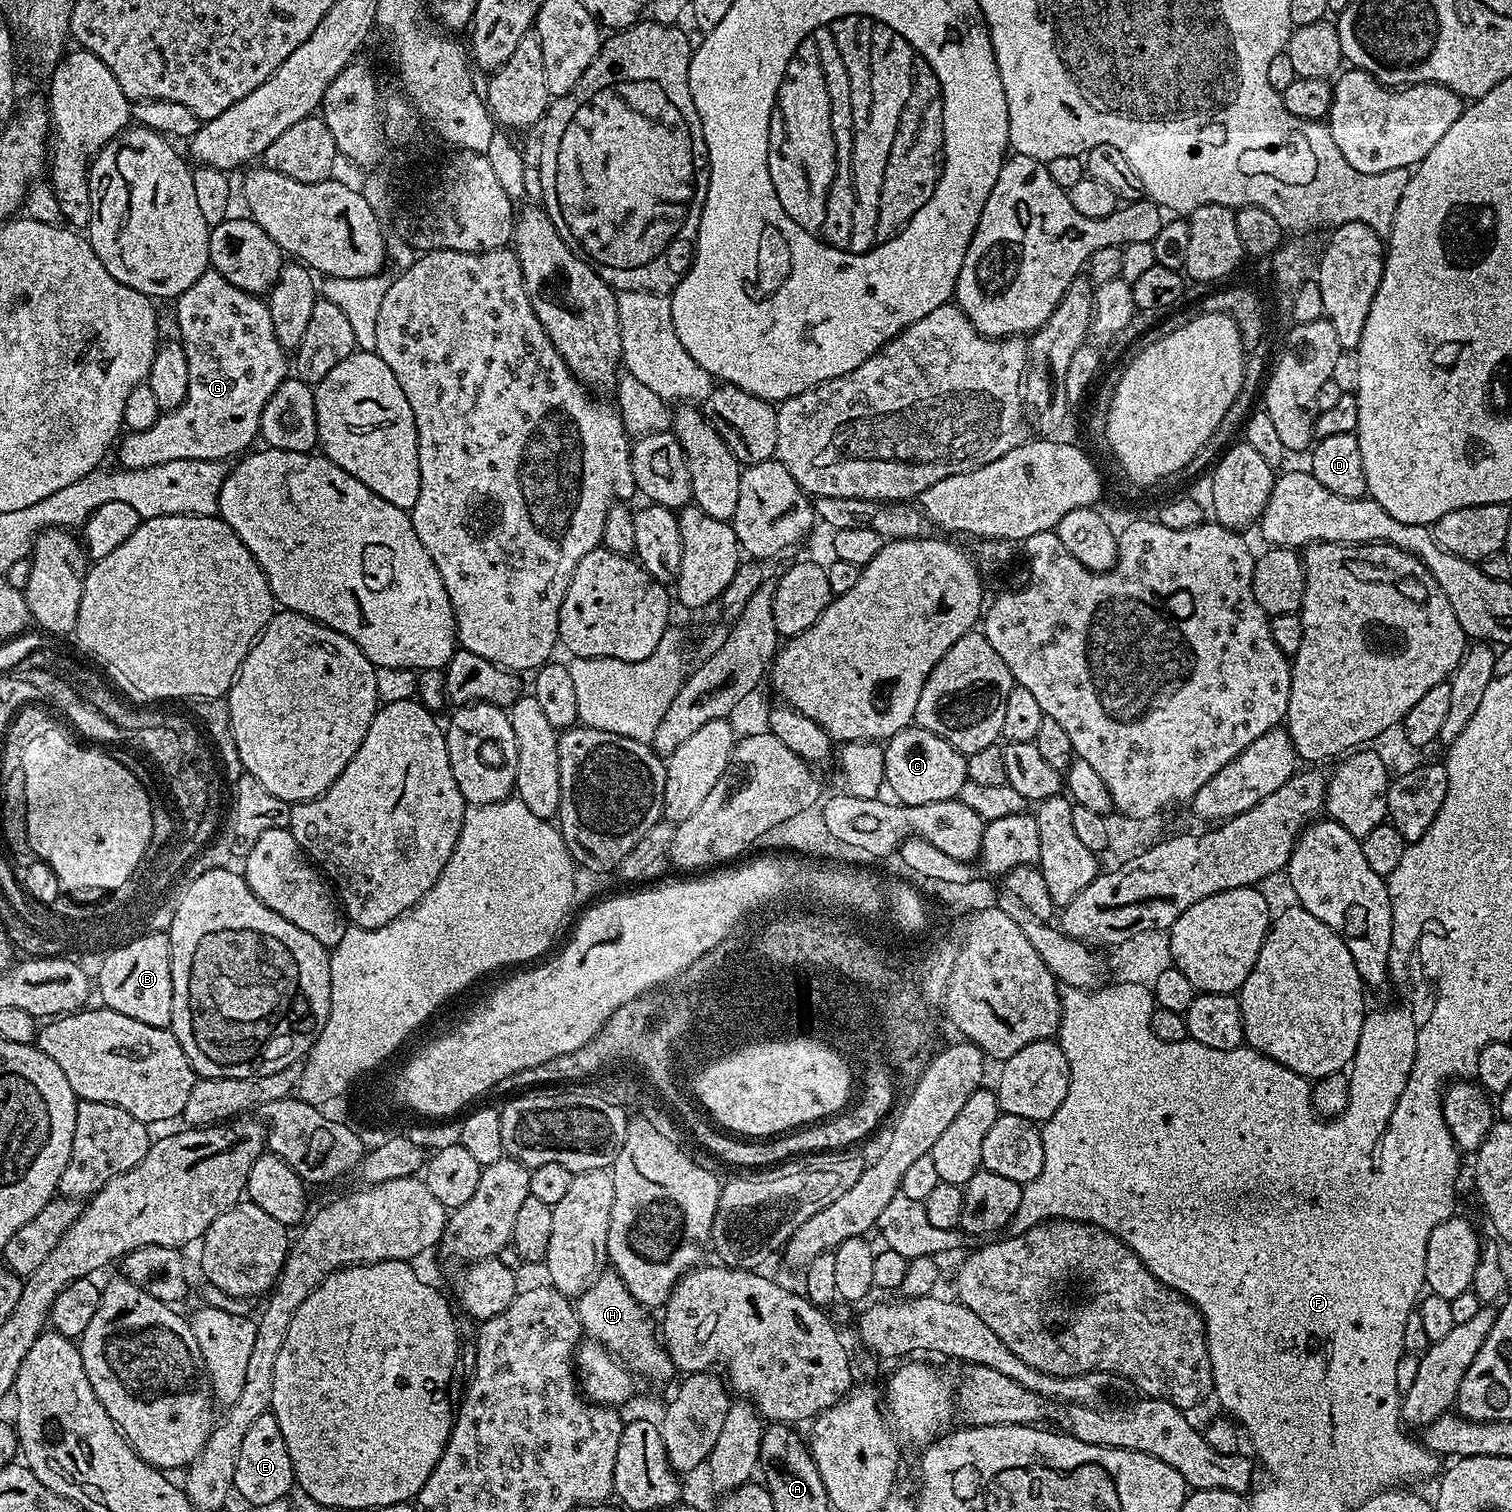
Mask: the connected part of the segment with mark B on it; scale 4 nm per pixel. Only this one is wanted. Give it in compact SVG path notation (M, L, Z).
M167 931L146 933L108 959L103 972L103 990L108 1000L104 1007L118 1010L126 1018L138 1018L146 1026L171 1029L174 990Z

